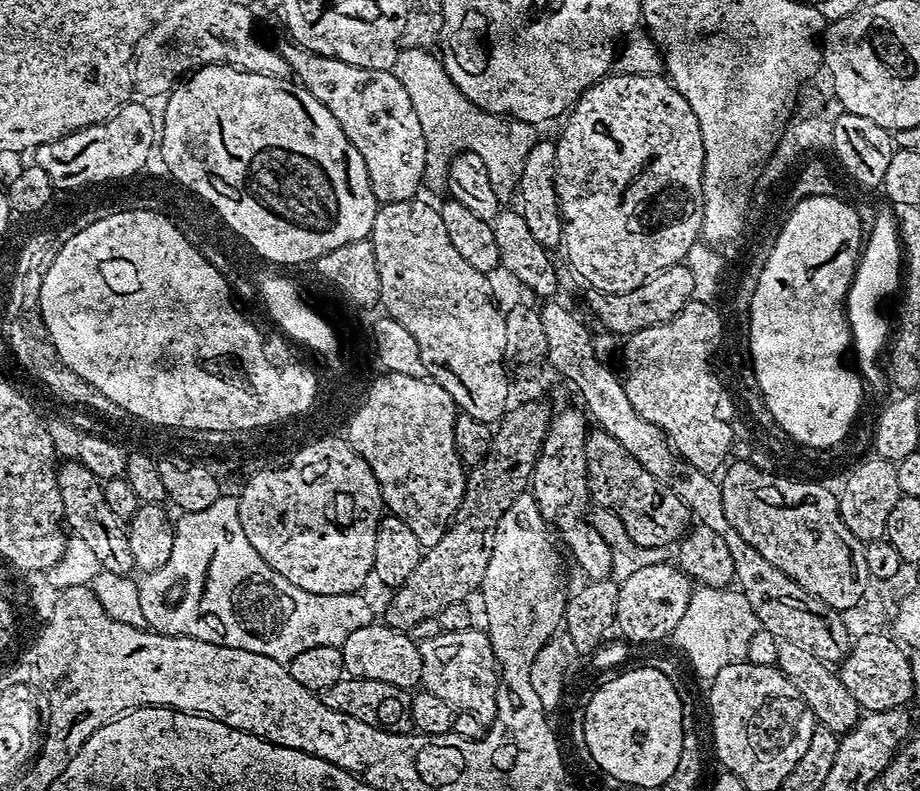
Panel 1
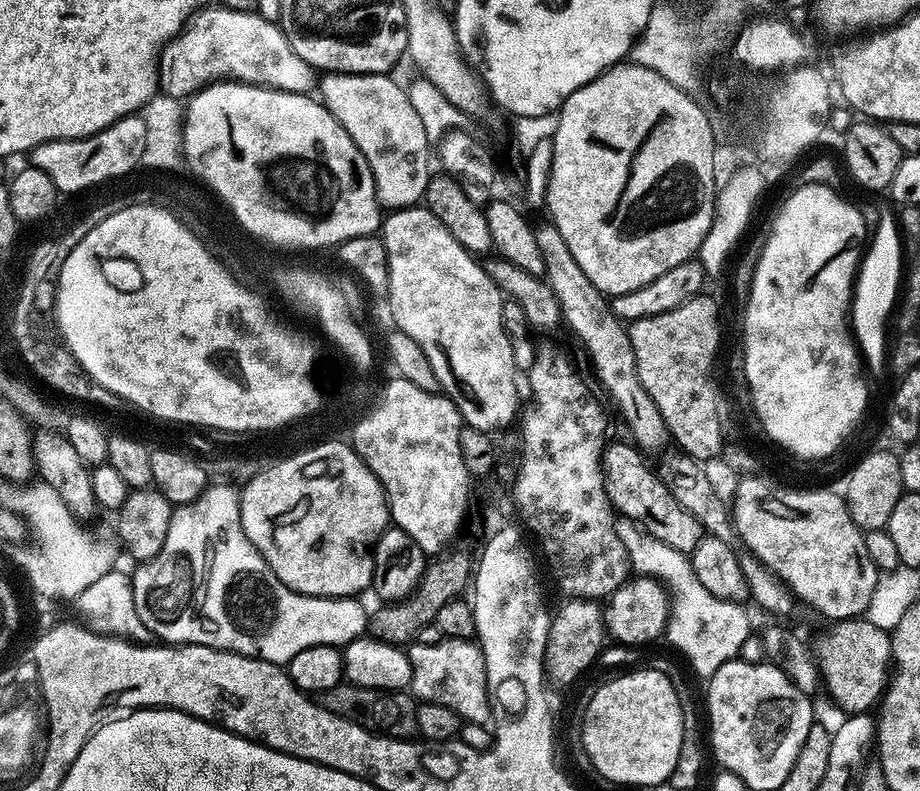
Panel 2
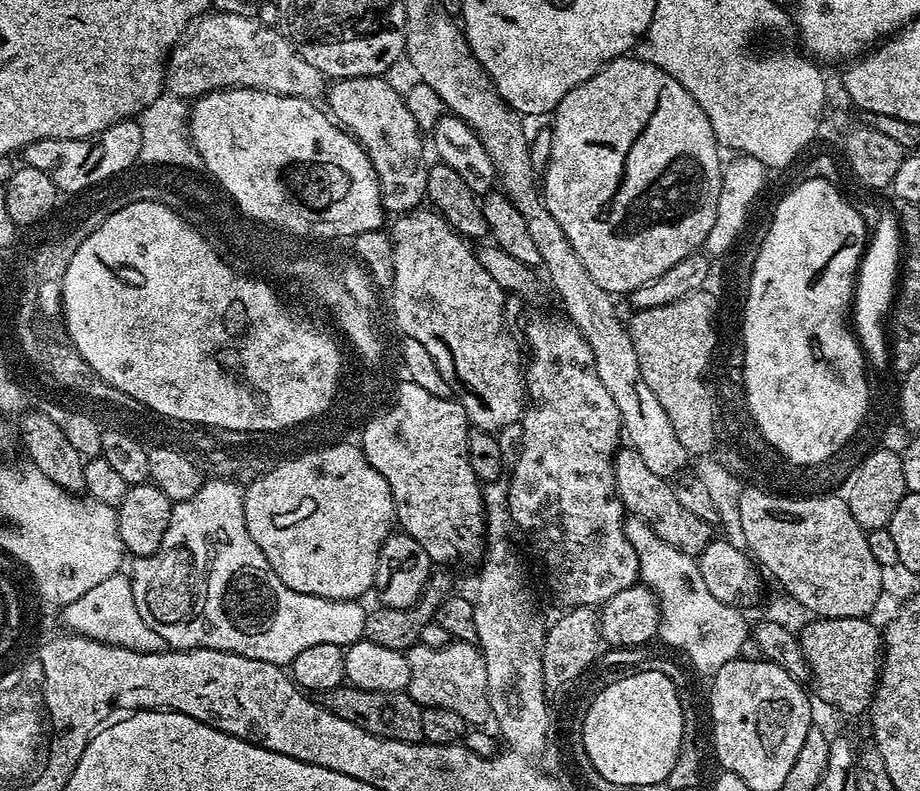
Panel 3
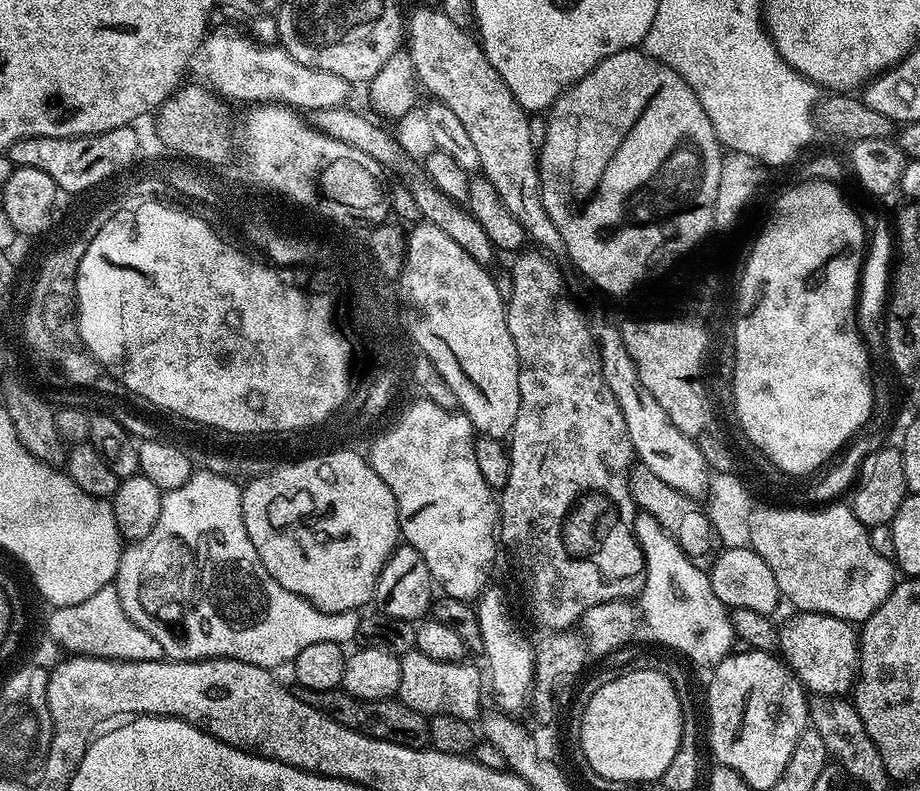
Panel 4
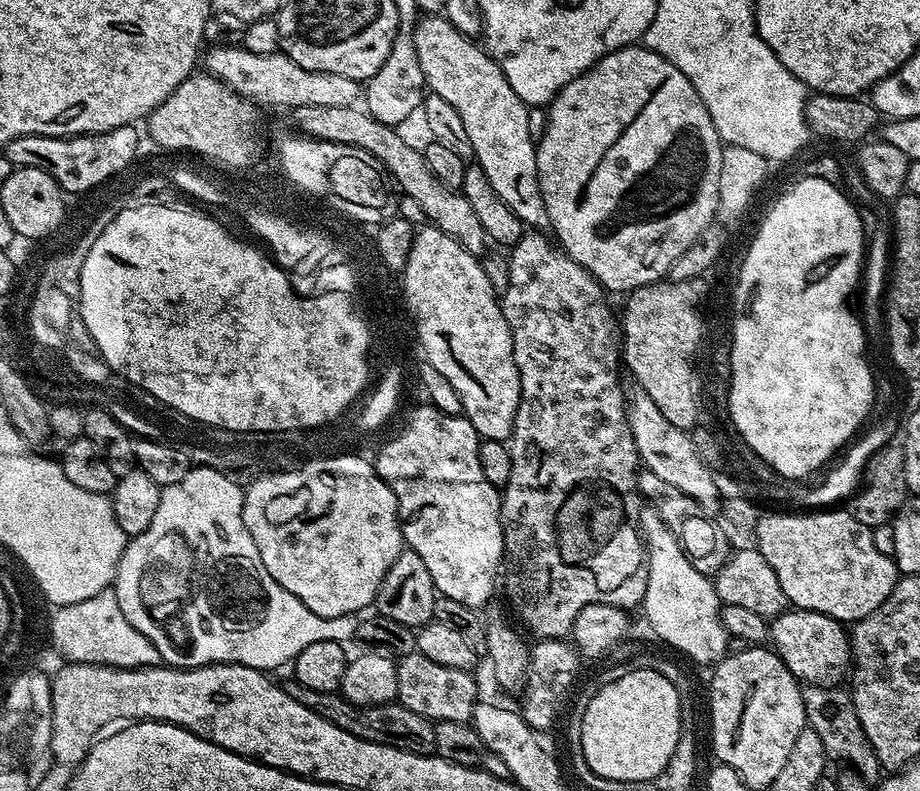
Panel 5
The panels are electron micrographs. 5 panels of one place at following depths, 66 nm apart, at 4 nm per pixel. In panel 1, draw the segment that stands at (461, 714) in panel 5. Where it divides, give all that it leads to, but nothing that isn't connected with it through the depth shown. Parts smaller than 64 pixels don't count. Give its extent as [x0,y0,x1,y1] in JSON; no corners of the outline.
[419,626,500,726]

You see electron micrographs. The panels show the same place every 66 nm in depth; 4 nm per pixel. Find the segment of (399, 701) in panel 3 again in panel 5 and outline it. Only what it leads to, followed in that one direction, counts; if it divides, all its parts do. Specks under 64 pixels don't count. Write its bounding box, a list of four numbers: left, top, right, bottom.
[286,678,435,756]

